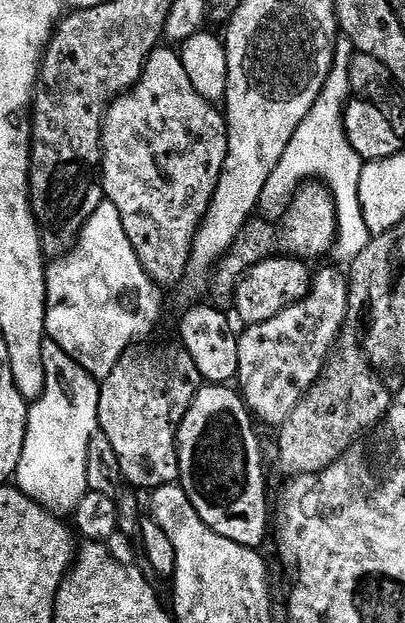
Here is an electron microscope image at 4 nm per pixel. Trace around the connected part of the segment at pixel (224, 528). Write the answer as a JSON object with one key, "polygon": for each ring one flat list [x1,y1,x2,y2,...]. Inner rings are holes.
{"polygon":[[221,385,201,388,194,399,188,402,177,431,178,476,177,483,185,491,187,499,210,529,227,537,239,545,260,550,269,537,270,522,267,519,266,501,269,491,261,491,266,486,265,478,255,473,248,485,248,464,242,460,229,464,227,456,220,450,242,450,240,418,247,407,231,389],[226,475,233,481,229,486,221,479]]}

